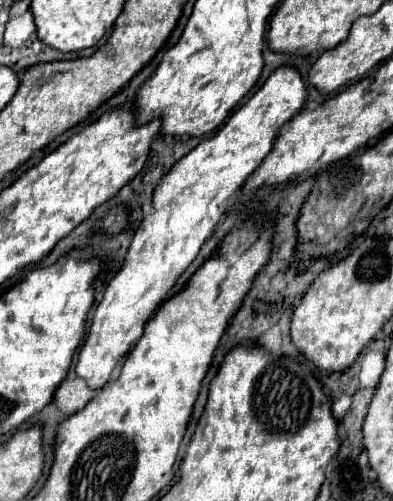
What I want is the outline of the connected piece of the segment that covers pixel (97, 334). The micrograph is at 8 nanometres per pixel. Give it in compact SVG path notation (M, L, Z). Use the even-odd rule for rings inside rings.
M291 67L275 69L263 87L227 119L213 139L201 141L163 175L153 191L155 211L143 219L133 235L125 261L109 281L103 301L95 309L89 335L79 351L75 371L91 389L101 389L111 381L121 359L143 335L149 317L213 233L225 213L227 201L237 195L245 179L269 155L281 125L303 109L305 99L307 89L301 75Z

